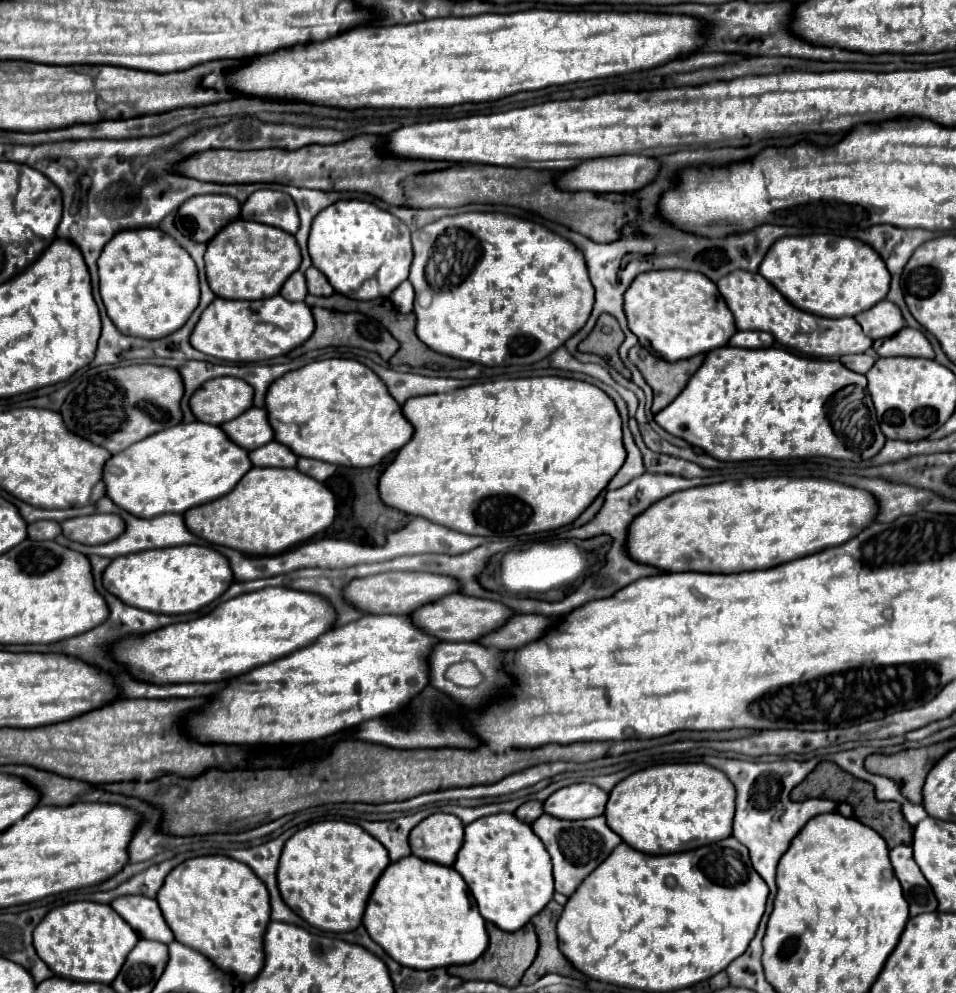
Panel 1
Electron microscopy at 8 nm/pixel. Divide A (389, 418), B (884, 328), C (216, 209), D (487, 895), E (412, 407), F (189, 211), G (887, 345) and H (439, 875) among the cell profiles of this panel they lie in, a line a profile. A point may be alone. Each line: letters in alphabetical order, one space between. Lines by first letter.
A
B
C F
D
E
G
H

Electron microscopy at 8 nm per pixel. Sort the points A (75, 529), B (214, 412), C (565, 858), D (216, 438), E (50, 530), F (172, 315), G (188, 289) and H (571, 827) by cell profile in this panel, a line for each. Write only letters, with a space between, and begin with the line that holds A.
A
B
C H
D
E
F G

